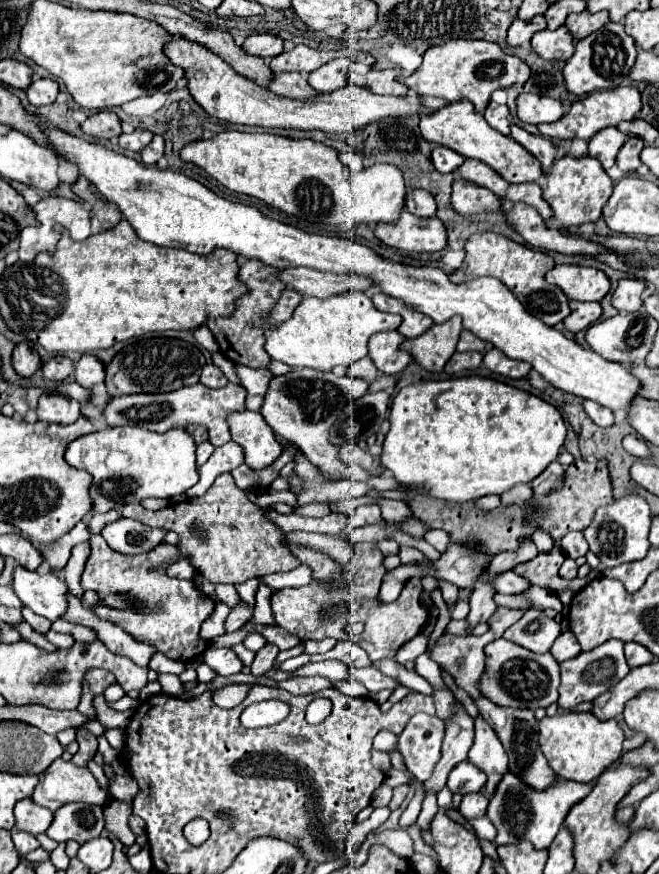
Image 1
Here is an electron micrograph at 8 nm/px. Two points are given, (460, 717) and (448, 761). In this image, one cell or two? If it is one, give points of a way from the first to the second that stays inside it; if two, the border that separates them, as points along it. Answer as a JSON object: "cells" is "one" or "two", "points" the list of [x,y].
{"cells":"one","points":[[453,728]]}

